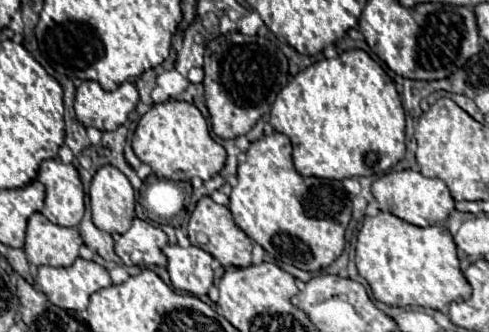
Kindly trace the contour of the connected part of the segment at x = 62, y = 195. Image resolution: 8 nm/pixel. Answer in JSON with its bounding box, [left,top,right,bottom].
[37,160,85,226]

